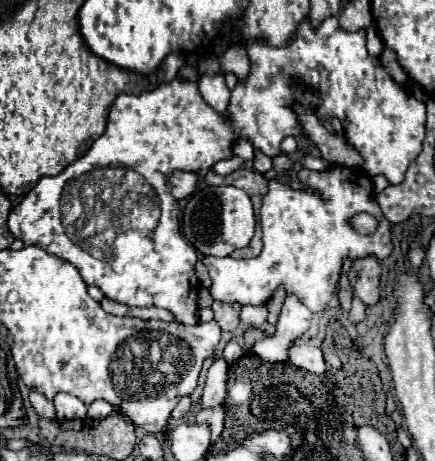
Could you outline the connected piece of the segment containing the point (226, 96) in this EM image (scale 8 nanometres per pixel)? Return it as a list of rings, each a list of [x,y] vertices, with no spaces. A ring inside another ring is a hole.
[[[216,74],[216,76],[200,76],[198,86],[200,86],[200,94],[204,96],[204,100],[218,114],[226,114],[228,102],[230,102],[230,90],[224,84],[224,76],[222,74]]]

